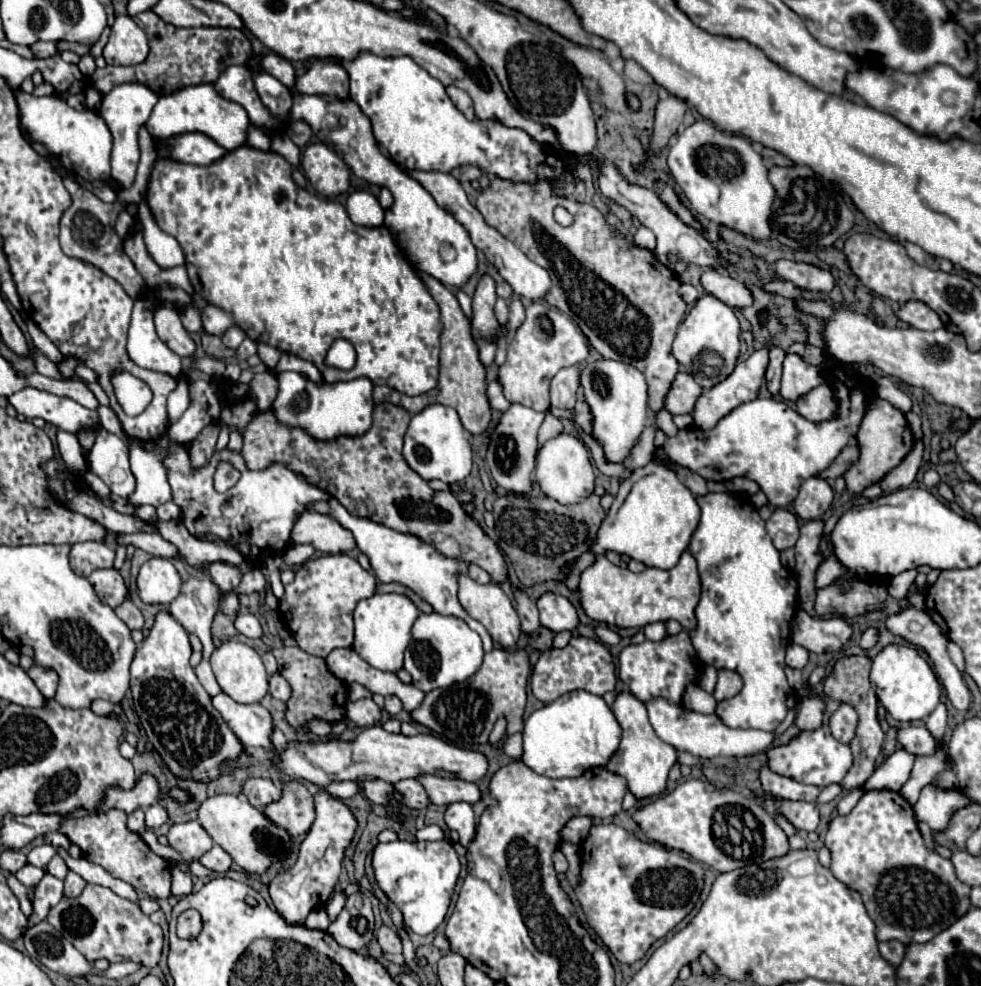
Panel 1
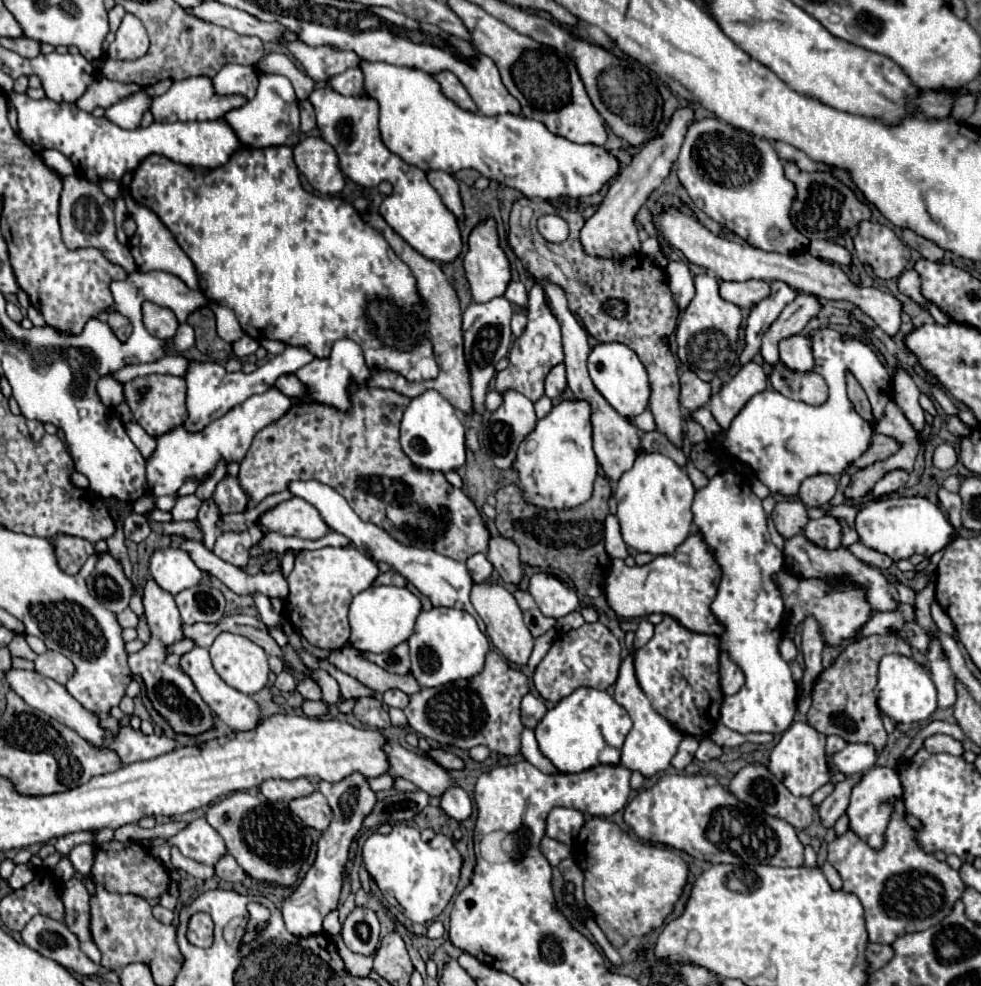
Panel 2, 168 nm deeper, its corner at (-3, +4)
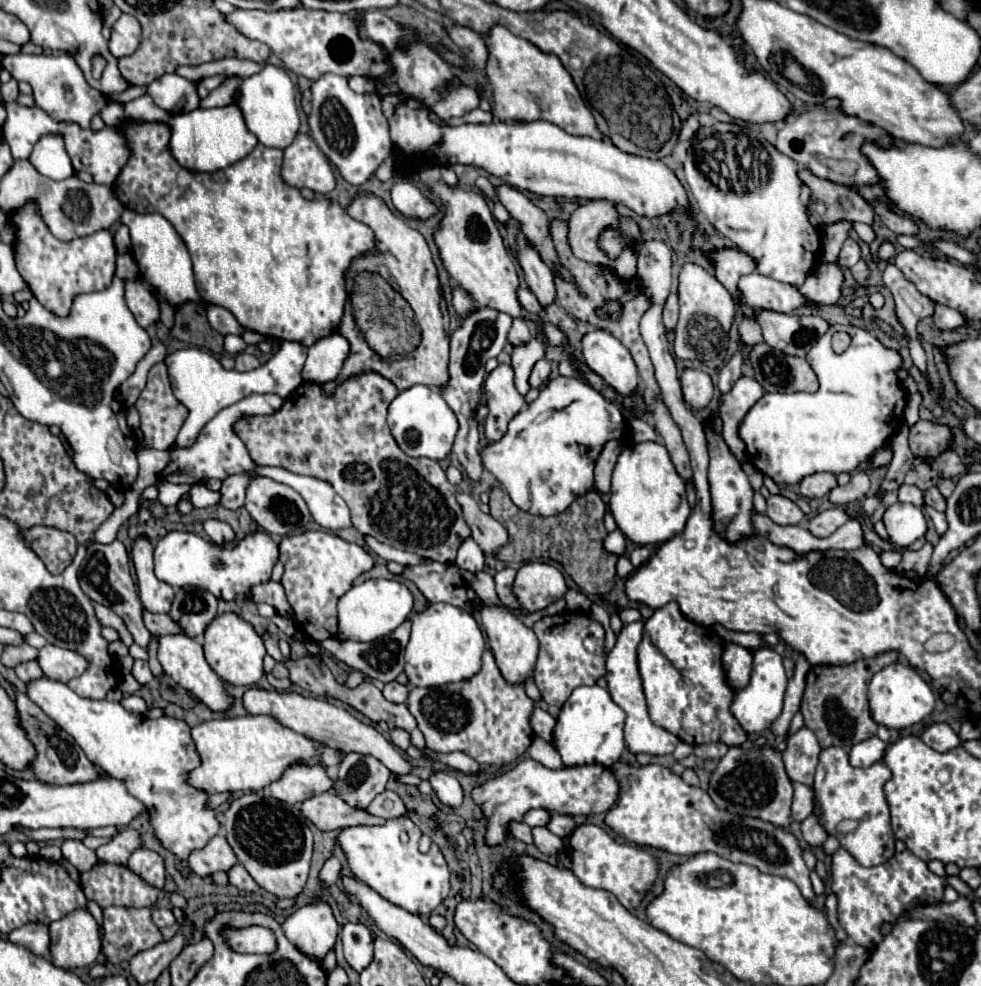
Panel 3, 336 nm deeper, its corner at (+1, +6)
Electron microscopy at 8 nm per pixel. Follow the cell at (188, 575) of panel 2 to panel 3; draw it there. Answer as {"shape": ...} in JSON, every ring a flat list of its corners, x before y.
{"shape":[[171,531,155,547,155,575,159,581,169,583,171,587,195,585,199,589,213,593,217,599,233,601,245,597,249,587,267,581,277,559,277,543,263,531,245,535,241,541,233,545,233,549,213,545,197,533]]}

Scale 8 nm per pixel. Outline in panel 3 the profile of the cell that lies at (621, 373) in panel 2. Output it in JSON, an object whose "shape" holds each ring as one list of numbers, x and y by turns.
{"shape":[[595,329,583,337,585,365,595,371,617,393,631,397,637,391,639,375,629,349,611,333]]}

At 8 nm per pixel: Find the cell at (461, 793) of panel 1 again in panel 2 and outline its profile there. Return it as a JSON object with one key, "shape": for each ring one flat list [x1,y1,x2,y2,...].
{"shape":[[389,741,385,743,385,753,389,755,389,771,393,777,407,779,429,795,441,795,453,785,447,771,419,751,409,751,399,743]]}

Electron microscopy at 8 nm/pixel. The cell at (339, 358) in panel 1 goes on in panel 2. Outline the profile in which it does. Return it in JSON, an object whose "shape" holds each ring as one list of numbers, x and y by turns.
{"shape":[[339,339,337,343,333,343,333,351,329,353,329,357,313,359,313,363,301,367,295,375,307,387,307,395,303,397,303,401,317,401,317,403,331,405,331,407,337,407,337,409,345,411,351,405,349,393,347,393,349,381,357,381,357,383,363,385,371,377,371,369,365,367,363,351,361,351,361,347,355,341]]}

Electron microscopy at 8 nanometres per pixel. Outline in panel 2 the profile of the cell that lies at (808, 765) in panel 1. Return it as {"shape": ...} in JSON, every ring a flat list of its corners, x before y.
{"shape":[[847,743,843,751,829,757,829,769,845,775,857,775,871,769,877,761,877,751,871,743]]}

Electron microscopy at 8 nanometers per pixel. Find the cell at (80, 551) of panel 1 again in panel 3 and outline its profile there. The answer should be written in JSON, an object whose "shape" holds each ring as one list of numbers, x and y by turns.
{"shape":[[33,527,25,531,27,545,41,557,45,567,59,575,65,567,71,565,71,559,77,553,77,539,67,531,55,527]]}

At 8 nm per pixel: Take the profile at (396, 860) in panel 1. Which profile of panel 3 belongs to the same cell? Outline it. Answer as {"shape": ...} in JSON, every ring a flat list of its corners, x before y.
{"shape":[[409,817,389,819,381,827,353,827,343,829,339,835,341,849,347,855,347,863,355,879,369,885,389,903,415,913,429,915,449,895,449,867,437,843,429,853,417,849,421,829]]}

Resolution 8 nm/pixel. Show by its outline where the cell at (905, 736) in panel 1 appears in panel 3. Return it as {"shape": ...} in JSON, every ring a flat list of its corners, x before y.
{"shape":[[933,723,931,727,927,727,923,731,921,739,923,739,925,745,929,745,931,749,935,749,939,753,947,753,947,751,951,751,951,749,961,745,957,733,945,723]]}

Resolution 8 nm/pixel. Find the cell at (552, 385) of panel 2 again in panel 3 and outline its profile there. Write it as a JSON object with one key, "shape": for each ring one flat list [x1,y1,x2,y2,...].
{"shape":[[547,359,537,361,537,365,533,367,533,373,531,373,531,377,529,377,531,387,541,389,541,387,549,381,549,375,551,375,551,365,549,365,549,361,547,361]]}

